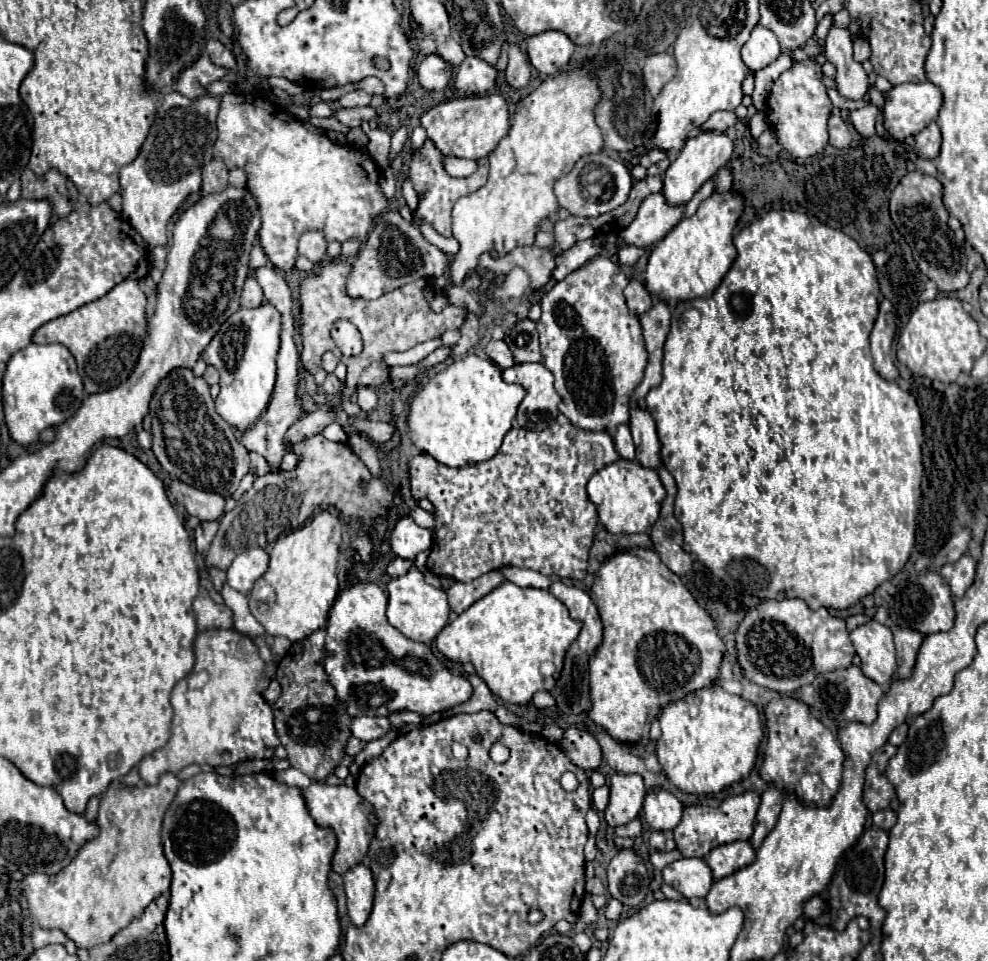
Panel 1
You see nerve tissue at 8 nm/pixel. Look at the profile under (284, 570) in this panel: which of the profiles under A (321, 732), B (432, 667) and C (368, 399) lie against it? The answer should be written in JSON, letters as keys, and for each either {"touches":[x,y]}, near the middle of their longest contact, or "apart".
{"A":{"touches":[309,634]},"B":{"touches":[329,611]},"C":"apart"}

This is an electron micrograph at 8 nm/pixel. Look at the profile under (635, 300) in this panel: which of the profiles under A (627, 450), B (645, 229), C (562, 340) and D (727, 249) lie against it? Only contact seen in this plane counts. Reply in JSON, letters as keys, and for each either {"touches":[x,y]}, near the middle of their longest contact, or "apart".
{"A":"apart","B":"apart","C":{"touches":[626,301]},"D":{"touches":[648,288]}}

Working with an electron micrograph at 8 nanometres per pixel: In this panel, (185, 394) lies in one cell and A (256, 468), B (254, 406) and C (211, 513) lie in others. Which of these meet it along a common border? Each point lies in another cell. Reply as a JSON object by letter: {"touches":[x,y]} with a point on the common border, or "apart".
{"A":{"touches":[249,462]},"B":{"touches":[225,419]},"C":{"touches":[197,487]}}

